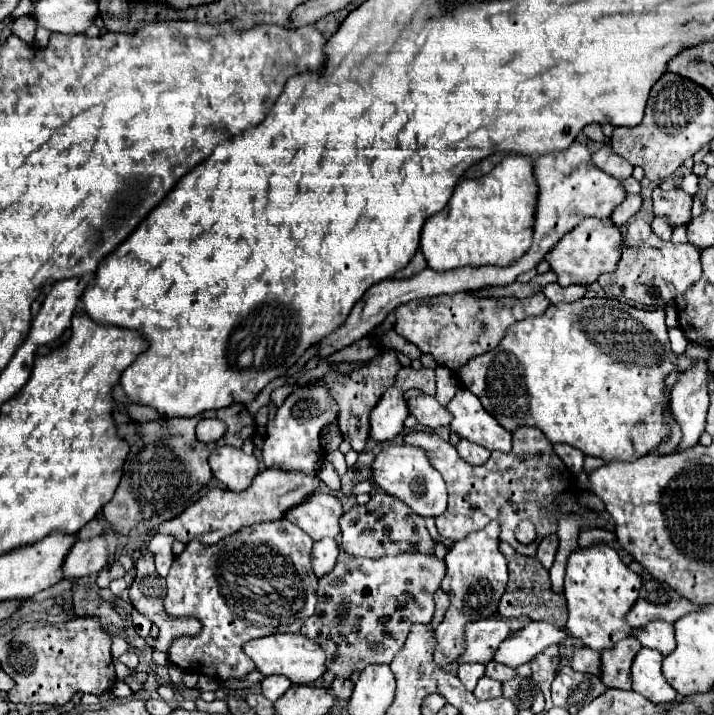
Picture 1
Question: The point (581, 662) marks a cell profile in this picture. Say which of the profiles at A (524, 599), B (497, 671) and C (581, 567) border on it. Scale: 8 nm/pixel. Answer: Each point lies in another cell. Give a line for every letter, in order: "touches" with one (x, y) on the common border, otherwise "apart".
A: apart
B: apart
C: touches (592, 648)

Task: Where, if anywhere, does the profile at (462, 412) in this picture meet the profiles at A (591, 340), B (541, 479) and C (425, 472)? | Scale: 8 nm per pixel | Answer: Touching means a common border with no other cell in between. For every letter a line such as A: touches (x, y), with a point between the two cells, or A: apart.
A: touches (485, 409)
B: touches (505, 451)
C: apart

